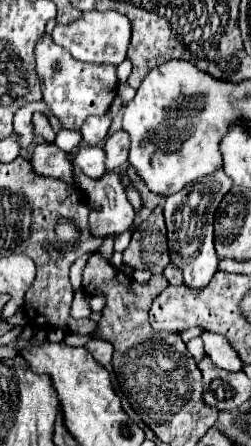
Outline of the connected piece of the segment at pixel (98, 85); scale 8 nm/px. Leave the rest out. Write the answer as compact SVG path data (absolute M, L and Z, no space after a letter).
M42 35L36 45L36 73L42 81L44 103L62 121L64 129L80 129L84 117L104 115L116 97L116 67L76 61L50 35Z

